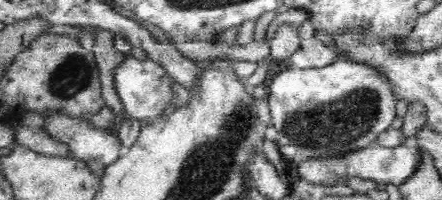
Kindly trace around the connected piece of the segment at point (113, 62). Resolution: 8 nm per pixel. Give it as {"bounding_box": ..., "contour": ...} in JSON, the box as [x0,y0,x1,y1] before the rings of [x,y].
{"bounding_box":[92,29,129,117],"contour":[[[100,29],[94,39],[92,51],[99,69],[101,92],[106,105],[116,114],[128,117],[124,111],[122,100],[115,86],[116,68],[129,58],[129,54],[117,50],[114,45],[115,34],[110,30]]]}

